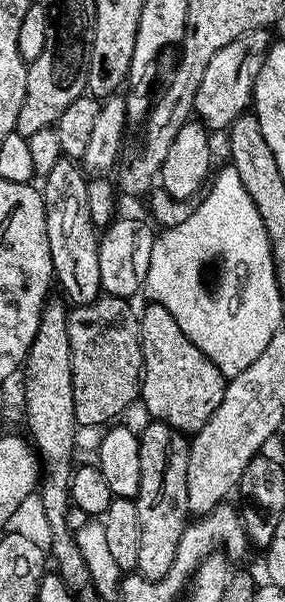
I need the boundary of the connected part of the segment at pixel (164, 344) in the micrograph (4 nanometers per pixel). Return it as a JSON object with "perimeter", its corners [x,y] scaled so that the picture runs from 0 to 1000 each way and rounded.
{"perimeter":[[[516,505],[488,522],[488,556],[502,586],[502,633],[495,636],[495,674],[530,686],[533,696],[593,704],[670,724],[726,703],[733,691],[761,684],[775,658],[789,658],[800,630],[740,603],[621,545],[621,532],[579,512]]]}

